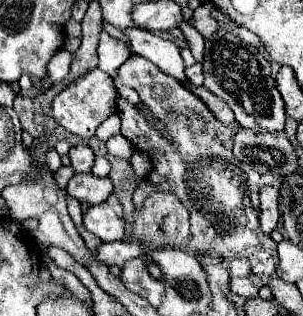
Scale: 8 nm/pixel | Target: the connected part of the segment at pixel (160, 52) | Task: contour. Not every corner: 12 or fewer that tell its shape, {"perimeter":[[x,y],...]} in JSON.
{"perimeter":[[126,29],[134,55],[186,83],[180,49],[158,33]]}

